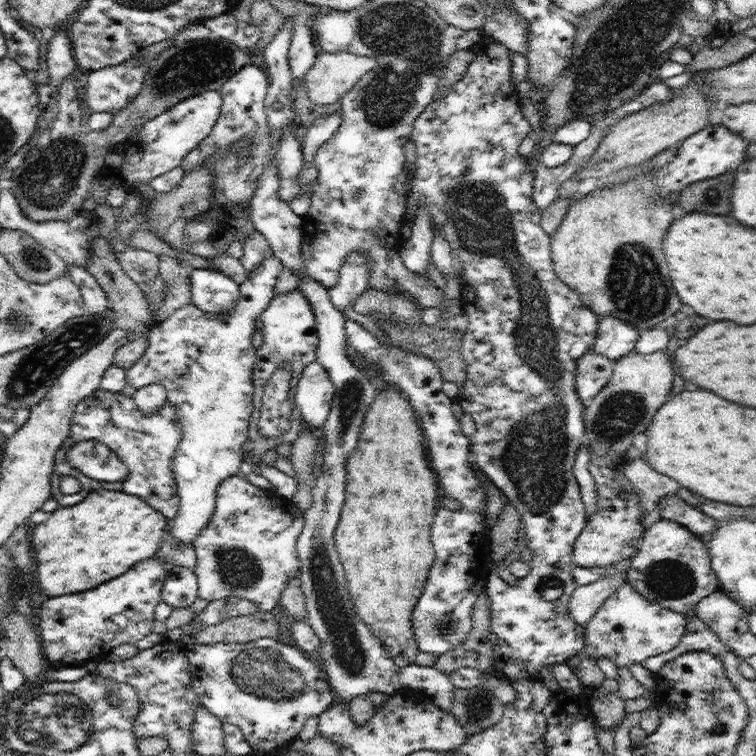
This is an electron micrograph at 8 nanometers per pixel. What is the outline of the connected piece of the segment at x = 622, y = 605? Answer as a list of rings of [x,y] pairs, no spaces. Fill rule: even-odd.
[[[627,581],[622,584],[614,593],[610,594],[604,604],[600,605],[596,614],[584,624],[586,634],[586,648],[582,649],[577,655],[568,657],[565,664],[574,666],[580,662],[580,654],[589,654],[598,663],[602,660],[612,660],[618,668],[628,668],[630,664],[640,664],[647,658],[668,652],[674,649],[680,643],[684,631],[686,631],[687,617],[684,613],[674,612],[663,605],[651,601],[642,596]]]

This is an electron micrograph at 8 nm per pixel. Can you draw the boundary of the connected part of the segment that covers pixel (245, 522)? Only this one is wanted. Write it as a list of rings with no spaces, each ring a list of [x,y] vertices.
[[[238,475],[224,479],[218,485],[214,515],[192,541],[196,552],[196,565],[193,571],[196,574],[198,597],[212,602],[236,596],[258,604],[258,611],[271,611],[279,603],[280,595],[285,590],[289,578],[294,573],[300,574],[296,543],[302,527],[304,512],[299,511],[293,499],[280,496],[272,489],[259,488]]]

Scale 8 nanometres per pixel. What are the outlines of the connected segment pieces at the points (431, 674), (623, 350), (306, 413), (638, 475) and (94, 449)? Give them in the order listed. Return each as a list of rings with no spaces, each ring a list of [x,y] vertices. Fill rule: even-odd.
[[[415,662],[403,666],[398,673],[398,682],[404,689],[426,692],[435,699],[436,706],[451,712],[455,687],[450,677],[435,666],[422,666]]]
[[[600,316],[595,342],[596,353],[615,361],[616,359],[634,351],[639,331],[628,322],[614,316]]]
[[[318,358],[304,368],[296,390],[294,402],[306,426],[320,431],[330,413],[335,386]]]
[[[644,456],[634,459],[632,462],[628,462],[626,468],[624,468],[624,475],[628,477],[630,483],[634,485],[634,489],[640,493],[642,497],[642,525],[644,525],[644,532],[646,532],[645,527],[645,516],[648,515],[653,510],[658,511],[660,514],[660,499],[666,497],[666,495],[672,495],[678,488],[680,484],[674,482],[672,478],[656,472]]]
[[[102,442],[79,443],[68,449],[66,459],[70,466],[101,482],[126,480],[130,474],[130,469],[124,465],[120,457],[110,451]]]

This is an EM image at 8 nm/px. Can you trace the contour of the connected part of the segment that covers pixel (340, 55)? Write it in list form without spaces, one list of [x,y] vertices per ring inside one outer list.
[[[319,51],[312,68],[306,73],[302,79],[306,82],[309,100],[312,103],[327,105],[336,105],[341,98],[358,82],[360,76],[366,75],[368,71],[372,71],[376,66],[374,57],[354,54],[346,52],[323,52]]]

